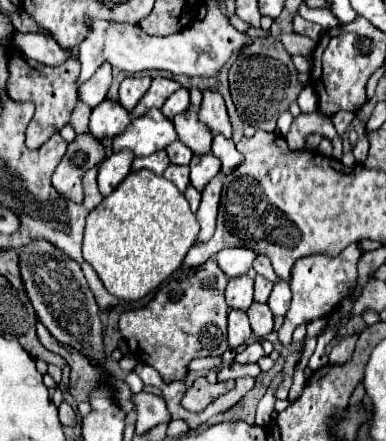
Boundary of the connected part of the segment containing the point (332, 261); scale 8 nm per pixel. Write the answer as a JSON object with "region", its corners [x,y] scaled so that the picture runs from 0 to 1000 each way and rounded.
{"region":[[[917,549],[902,562],[891,562],[876,580],[850,580],[850,576],[803,576],[788,585],[772,585],[762,608],[756,608],[756,630],[751,630],[751,653],[756,653],[756,689],[751,703],[741,712],[741,730],[720,753],[720,766],[736,785],[751,780],[756,771],[756,753],[772,735],[798,735],[819,721],[850,717],[860,712],[860,703],[870,703],[886,685],[886,676],[896,676],[902,667],[912,667],[912,658],[922,653],[922,635],[927,635],[927,590],[938,580],[933,553]]]}

